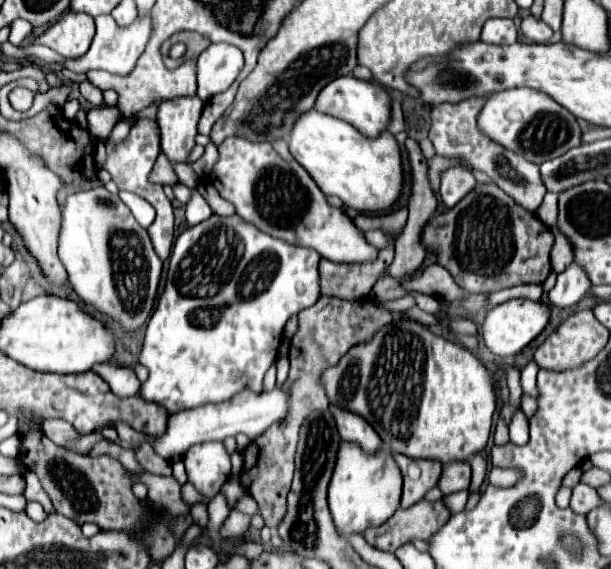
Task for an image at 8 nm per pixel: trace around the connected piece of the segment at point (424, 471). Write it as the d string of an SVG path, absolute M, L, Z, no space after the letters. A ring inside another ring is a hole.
M395 454L395 460L403 474L401 508L409 508L419 502L427 490L431 490L441 476L441 462L437 460L413 460L403 454Z

